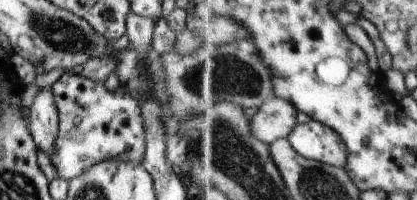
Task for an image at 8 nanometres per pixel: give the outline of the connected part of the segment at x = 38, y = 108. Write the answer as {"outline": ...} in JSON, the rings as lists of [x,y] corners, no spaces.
{"outline":[[[50,88],[39,89],[29,107],[28,119],[29,135],[36,148],[51,156],[57,140],[58,117]]]}

